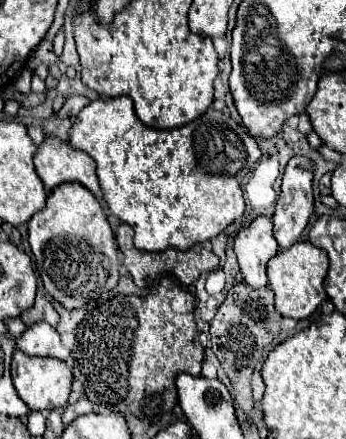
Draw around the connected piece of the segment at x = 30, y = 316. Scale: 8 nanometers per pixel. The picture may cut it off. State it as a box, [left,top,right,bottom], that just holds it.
[20,291,58,327]

